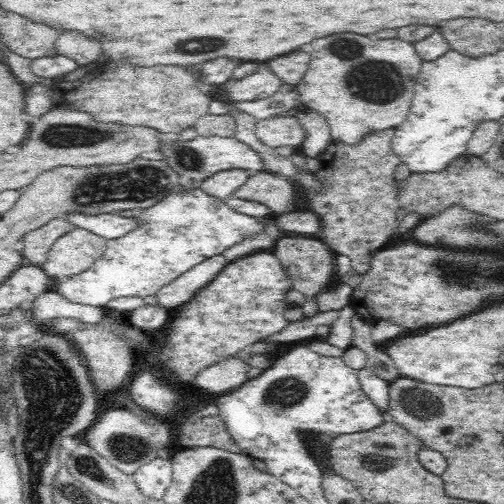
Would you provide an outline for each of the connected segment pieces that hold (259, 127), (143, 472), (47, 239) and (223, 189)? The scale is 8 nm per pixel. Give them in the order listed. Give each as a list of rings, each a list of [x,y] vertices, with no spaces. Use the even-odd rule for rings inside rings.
[[[296,115],[258,119],[255,127],[260,141],[272,150],[284,146],[300,149],[305,140],[304,127]]]
[[[156,456],[149,460],[133,474],[140,490],[146,495],[160,499],[171,479],[171,459]]]
[[[53,218],[48,220],[47,224],[26,231],[20,238],[24,243],[24,248],[19,252],[19,255],[28,264],[40,266],[47,259],[48,249],[54,240],[74,227],[66,220]]]
[[[231,168],[214,173],[200,182],[193,181],[191,186],[202,189],[208,192],[208,194],[226,199],[229,198],[229,195],[235,188],[238,188],[243,183],[244,179],[255,173],[254,170]]]

